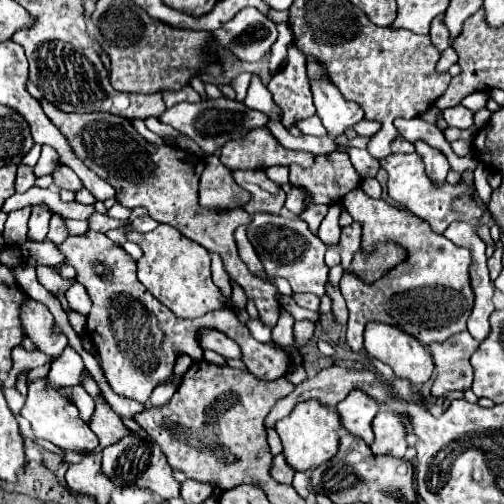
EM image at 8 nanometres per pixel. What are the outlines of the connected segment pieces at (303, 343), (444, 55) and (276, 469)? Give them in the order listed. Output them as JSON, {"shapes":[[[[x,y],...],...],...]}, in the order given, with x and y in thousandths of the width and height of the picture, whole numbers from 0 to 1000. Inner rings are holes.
{"shapes":[[[[591,637],[583,645],[583,681],[591,692],[603,692],[623,673],[623,645],[615,637]]],[[[897,93],[875,103],[875,115],[865,129],[869,143],[887,143],[891,133],[909,123],[909,109]]],[[[544,903],[540,911],[540,946],[556,958],[579,958],[579,931],[567,923],[560,903]]]]}

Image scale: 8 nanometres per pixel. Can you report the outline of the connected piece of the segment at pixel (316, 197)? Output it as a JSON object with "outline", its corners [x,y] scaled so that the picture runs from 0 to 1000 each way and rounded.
{"outline":[[[663,300],[659,308],[631,308],[623,327],[599,335],[591,327],[575,331],[575,363],[599,371],[615,383],[619,403],[667,403],[690,379],[706,375],[714,363],[687,300]]]}

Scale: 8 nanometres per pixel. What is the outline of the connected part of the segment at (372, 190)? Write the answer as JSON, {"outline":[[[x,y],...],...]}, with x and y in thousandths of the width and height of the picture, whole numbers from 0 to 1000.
{"outline":[[[726,353],[718,359],[716,373],[742,395],[756,393],[758,373],[746,353]]]}

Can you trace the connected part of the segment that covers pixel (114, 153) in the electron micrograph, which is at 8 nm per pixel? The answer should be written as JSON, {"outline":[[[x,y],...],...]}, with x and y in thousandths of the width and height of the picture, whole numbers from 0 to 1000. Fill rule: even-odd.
{"outline":[[[79,196],[79,208],[91,232],[135,272],[147,308],[194,351],[218,363],[230,375],[234,399],[246,411],[290,411],[298,431],[313,442],[333,442],[349,450],[361,466],[397,482],[421,502],[433,502],[444,518],[444,534],[460,558],[468,558],[492,593],[504,597],[516,637],[532,649],[544,649],[556,629],[556,593],[552,573],[540,558],[508,550],[472,510],[464,454],[472,446],[492,446],[496,427],[484,415],[464,419],[409,419],[393,407],[393,355],[405,335],[405,319],[389,308],[373,308],[357,292],[317,288],[306,292],[266,256],[258,236],[230,232],[222,224],[127,224],[111,216],[95,196]]]}

